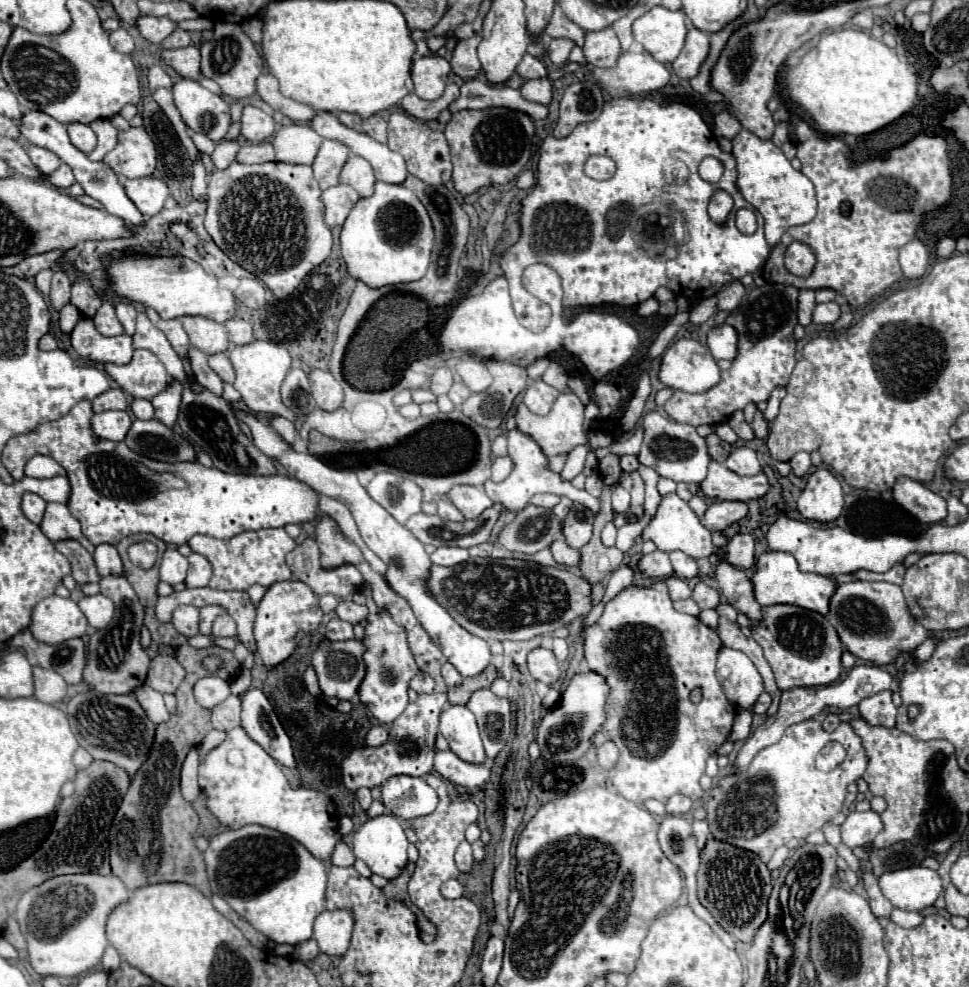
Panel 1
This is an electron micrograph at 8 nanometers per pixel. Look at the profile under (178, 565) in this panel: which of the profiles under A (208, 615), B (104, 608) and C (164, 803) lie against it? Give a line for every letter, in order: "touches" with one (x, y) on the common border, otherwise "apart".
A: apart
B: apart
C: touches (158, 571)

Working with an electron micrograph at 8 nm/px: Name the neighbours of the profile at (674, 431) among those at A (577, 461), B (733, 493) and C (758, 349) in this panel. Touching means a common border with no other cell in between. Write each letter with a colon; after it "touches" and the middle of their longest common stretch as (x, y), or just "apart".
A: apart
B: touches (706, 471)
C: touches (680, 422)

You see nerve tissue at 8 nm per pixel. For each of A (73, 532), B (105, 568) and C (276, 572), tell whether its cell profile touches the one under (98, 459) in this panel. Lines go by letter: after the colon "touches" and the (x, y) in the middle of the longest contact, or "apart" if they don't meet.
A: touches (79, 524)
B: touches (106, 543)
C: touches (235, 535)

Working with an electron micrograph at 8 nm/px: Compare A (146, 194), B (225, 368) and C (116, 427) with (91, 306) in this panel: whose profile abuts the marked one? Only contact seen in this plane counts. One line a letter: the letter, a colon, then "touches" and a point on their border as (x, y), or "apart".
A: apart
B: apart
C: apart

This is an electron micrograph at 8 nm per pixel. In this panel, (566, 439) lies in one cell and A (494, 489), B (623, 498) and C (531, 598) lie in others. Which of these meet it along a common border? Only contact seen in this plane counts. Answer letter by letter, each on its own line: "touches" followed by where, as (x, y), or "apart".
A: touches (533, 440)
B: apart
C: apart

